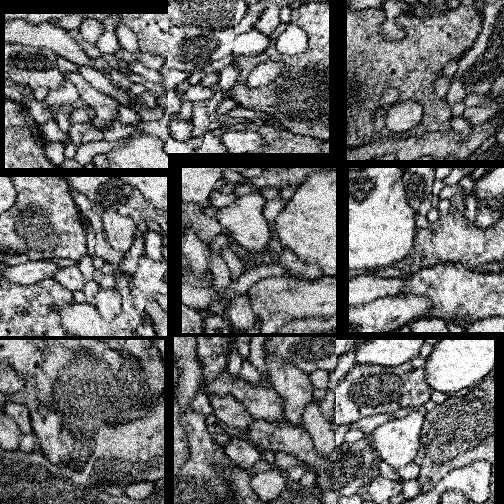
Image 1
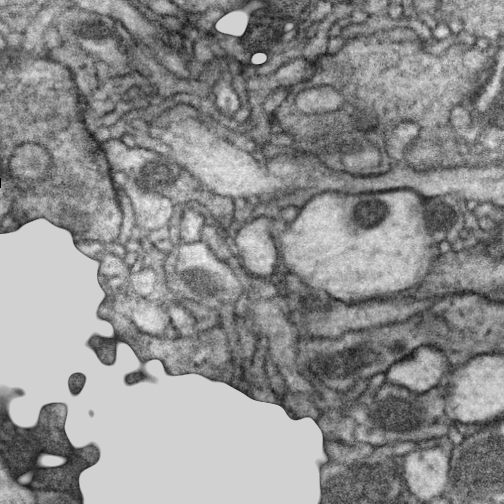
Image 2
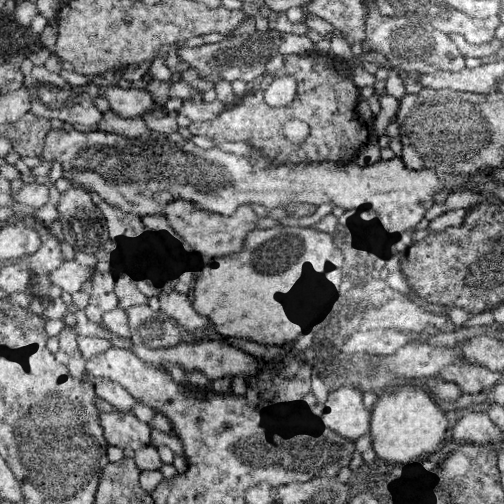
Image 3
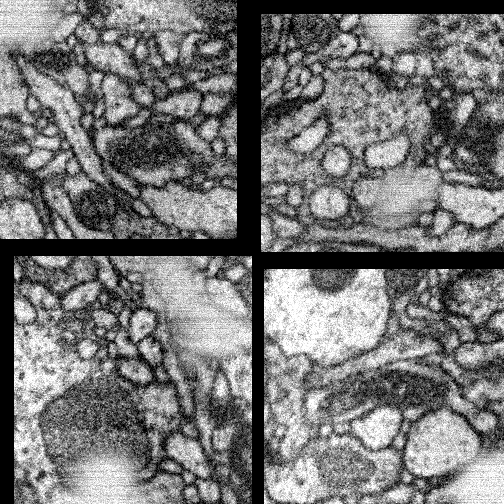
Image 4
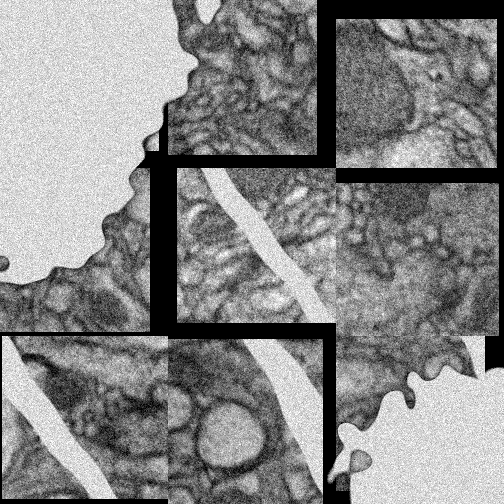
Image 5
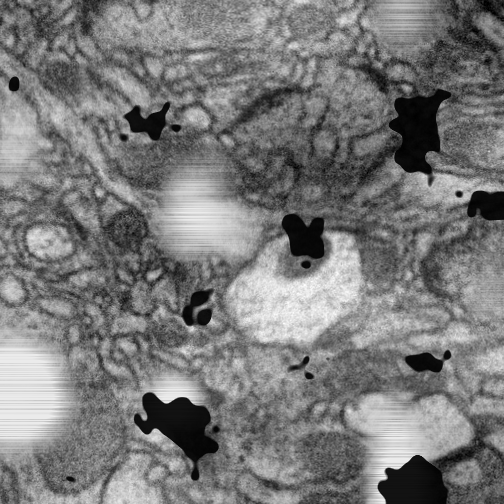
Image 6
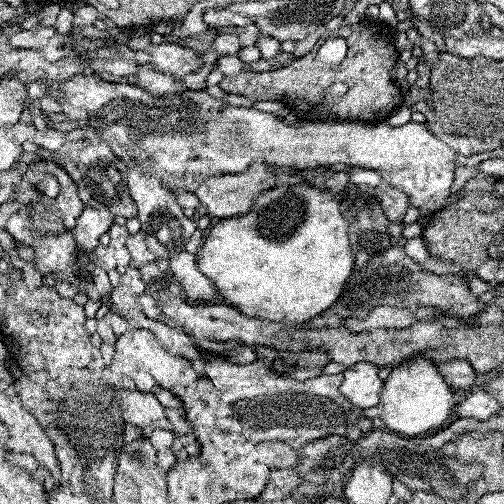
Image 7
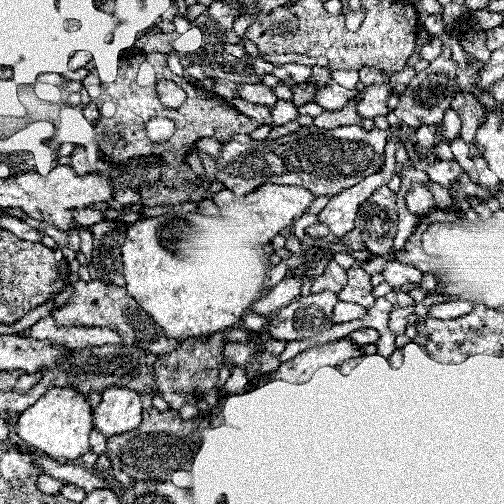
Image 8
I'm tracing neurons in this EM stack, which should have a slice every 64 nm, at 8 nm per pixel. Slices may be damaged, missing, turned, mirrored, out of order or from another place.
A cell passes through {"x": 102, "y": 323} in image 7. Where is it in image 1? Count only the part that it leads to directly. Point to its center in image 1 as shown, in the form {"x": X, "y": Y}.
{"x": 71, "y": 278}

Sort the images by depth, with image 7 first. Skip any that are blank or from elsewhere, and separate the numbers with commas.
7, 3, 8, 6, 4, 5, 2, 1

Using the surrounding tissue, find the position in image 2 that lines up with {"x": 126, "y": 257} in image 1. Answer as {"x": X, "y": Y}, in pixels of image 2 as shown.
{"x": 164, "y": 237}

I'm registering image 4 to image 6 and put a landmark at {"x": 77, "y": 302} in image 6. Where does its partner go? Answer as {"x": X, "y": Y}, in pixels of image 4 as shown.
{"x": 89, "y": 315}

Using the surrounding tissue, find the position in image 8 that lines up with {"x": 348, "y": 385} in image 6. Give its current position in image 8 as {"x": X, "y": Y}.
{"x": 136, "y": 381}

